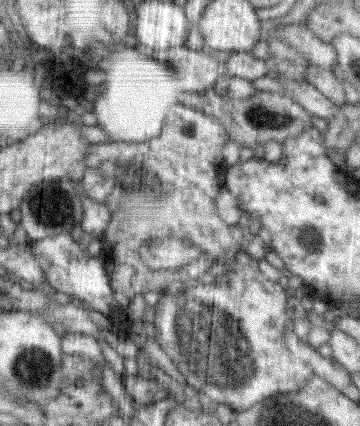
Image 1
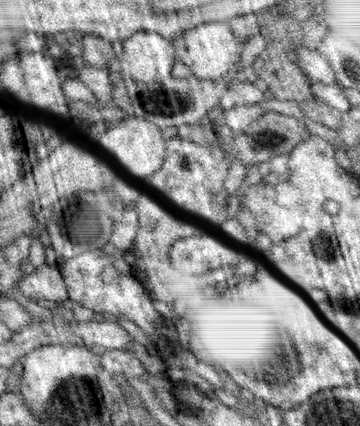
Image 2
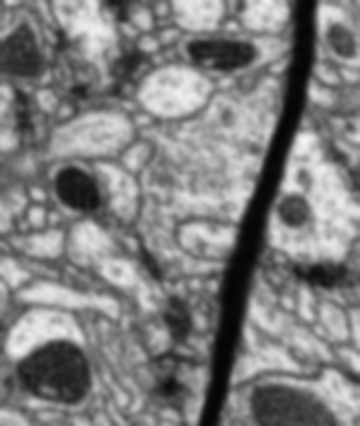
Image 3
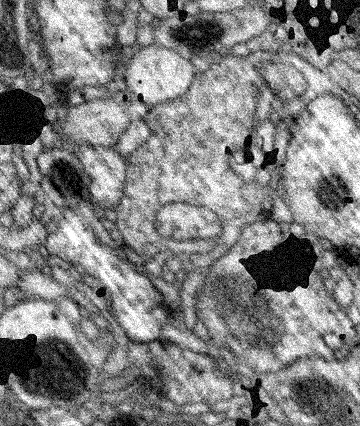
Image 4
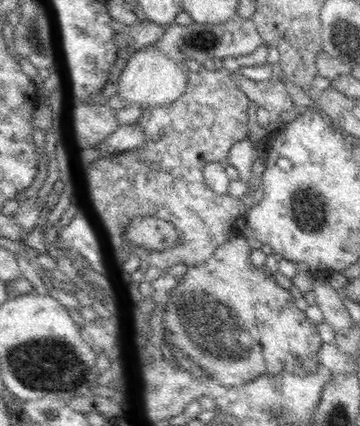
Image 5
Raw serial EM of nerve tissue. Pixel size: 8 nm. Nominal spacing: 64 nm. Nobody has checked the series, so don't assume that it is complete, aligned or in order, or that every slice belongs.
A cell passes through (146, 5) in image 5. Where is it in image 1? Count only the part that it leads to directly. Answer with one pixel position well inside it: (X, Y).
(161, 25)

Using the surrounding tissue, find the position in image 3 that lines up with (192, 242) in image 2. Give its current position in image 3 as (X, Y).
(205, 229)

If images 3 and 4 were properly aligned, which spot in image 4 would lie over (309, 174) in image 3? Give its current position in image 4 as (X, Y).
(342, 160)

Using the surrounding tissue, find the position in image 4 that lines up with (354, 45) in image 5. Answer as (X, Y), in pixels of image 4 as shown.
(359, 19)

